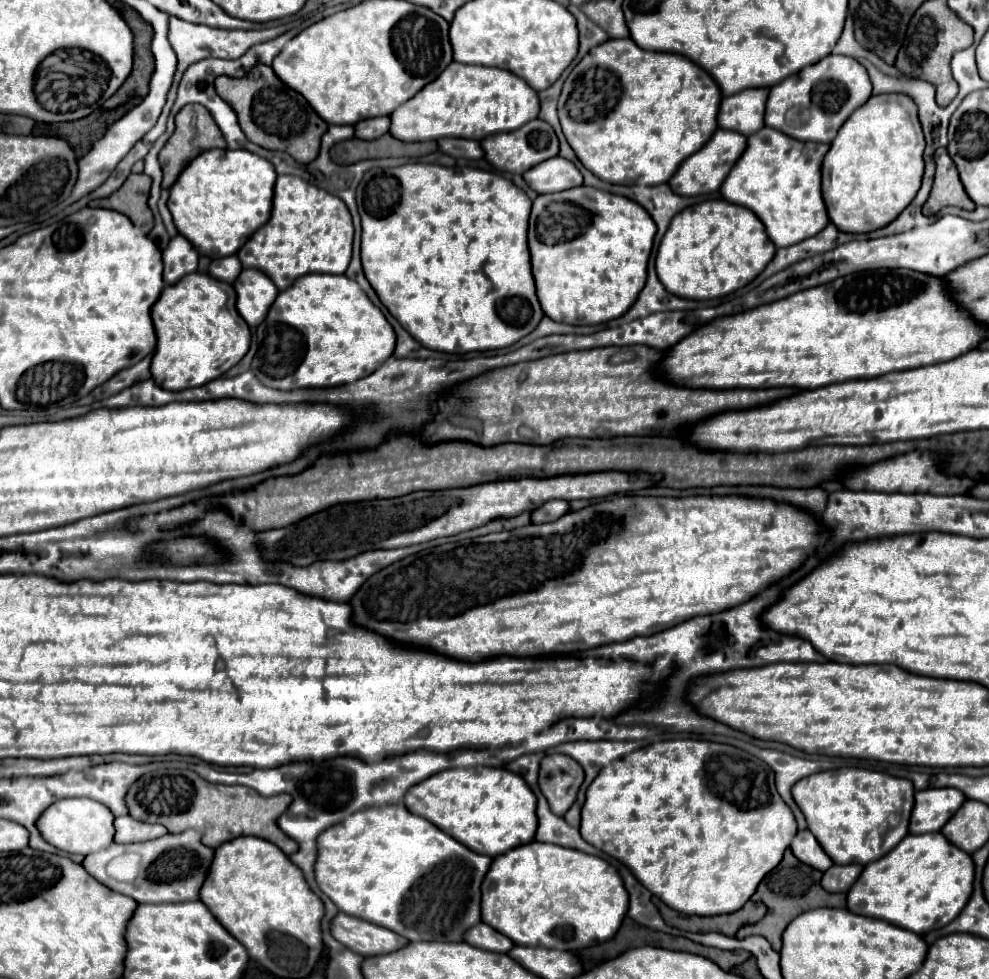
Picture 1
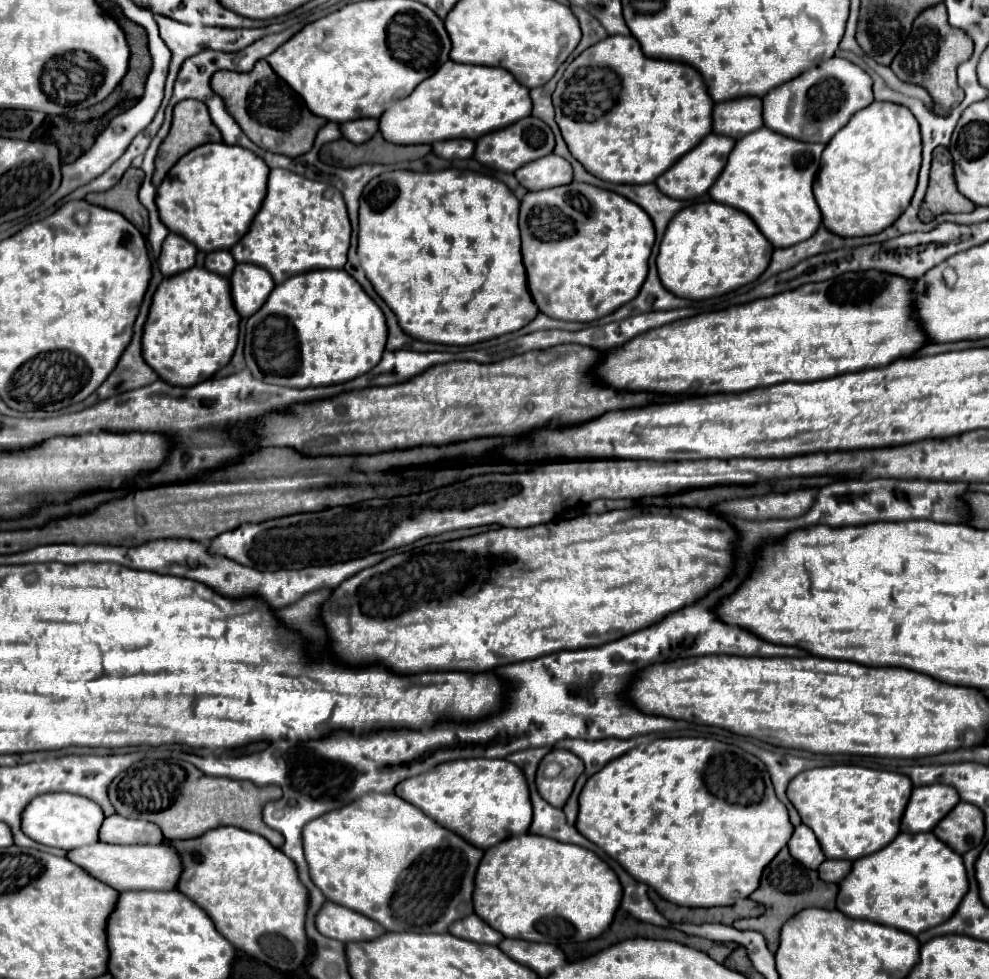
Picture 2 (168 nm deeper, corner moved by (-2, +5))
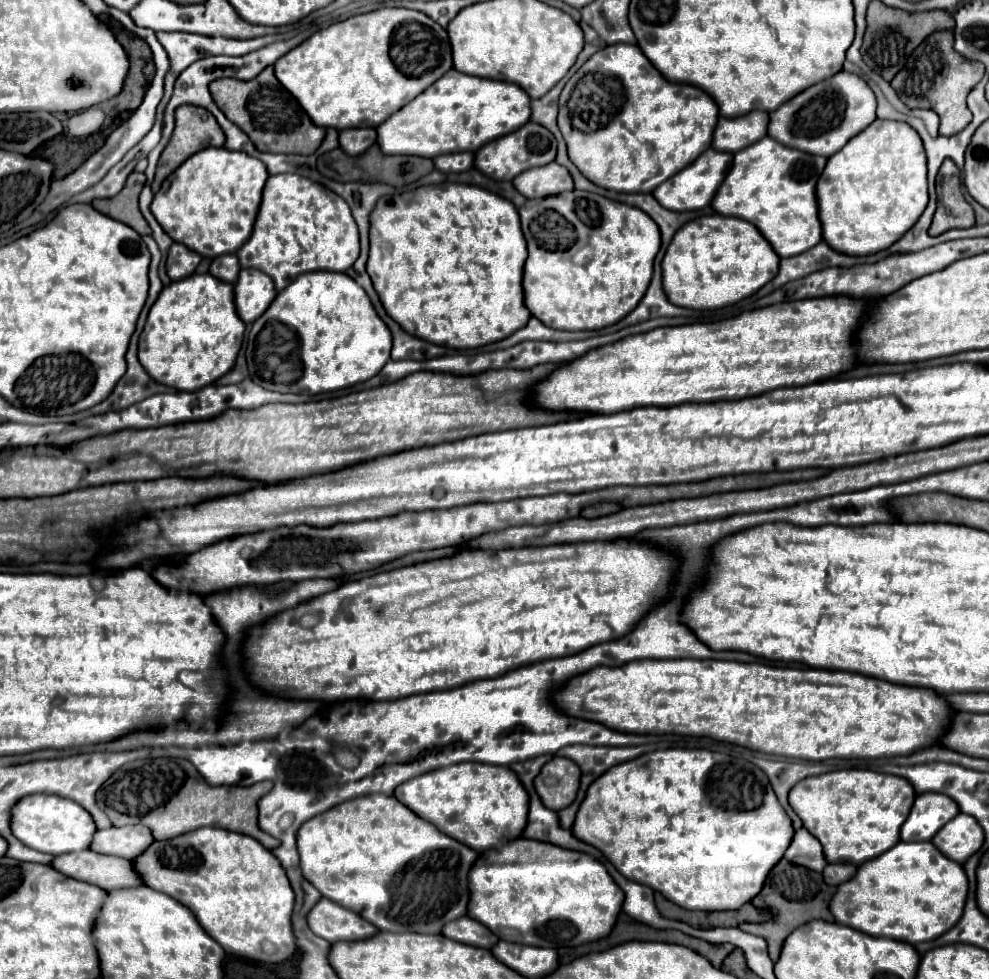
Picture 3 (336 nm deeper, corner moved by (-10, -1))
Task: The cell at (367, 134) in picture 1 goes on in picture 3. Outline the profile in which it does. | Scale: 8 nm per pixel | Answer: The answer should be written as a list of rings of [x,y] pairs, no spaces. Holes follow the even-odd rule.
[[[374,128],[342,130],[338,134],[338,140],[340,140],[340,148],[348,156],[360,156],[362,152],[366,152],[376,142],[376,130]]]

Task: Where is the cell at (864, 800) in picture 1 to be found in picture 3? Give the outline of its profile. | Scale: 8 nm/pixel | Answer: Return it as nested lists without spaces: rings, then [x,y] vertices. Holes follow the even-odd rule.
[[[836,770],[800,780],[788,794],[788,802],[802,818],[806,830],[824,846],[828,862],[864,864],[900,840],[900,828],[910,814],[916,792],[908,780],[872,770]]]

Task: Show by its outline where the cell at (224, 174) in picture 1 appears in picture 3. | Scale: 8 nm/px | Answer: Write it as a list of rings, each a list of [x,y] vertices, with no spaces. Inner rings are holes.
[[[204,148],[190,156],[186,162],[182,162],[182,166],[178,166],[176,172],[162,182],[160,190],[154,194],[150,210],[158,224],[162,226],[162,230],[174,242],[184,244],[186,248],[198,252],[200,256],[216,258],[222,254],[234,254],[252,234],[266,178],[268,178],[266,166],[258,158],[228,148]]]

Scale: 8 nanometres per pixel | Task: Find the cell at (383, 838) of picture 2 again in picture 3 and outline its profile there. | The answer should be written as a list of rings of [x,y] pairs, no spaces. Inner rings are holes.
[[[368,794],[346,800],[310,820],[296,832],[296,848],[300,854],[302,876],[324,896],[358,912],[378,930],[438,934],[450,920],[466,916],[468,906],[468,872],[478,852],[438,832],[430,822],[422,820],[394,796]]]

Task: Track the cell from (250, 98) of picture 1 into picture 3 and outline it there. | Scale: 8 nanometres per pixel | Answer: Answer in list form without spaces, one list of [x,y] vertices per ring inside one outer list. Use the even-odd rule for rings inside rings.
[[[274,66],[266,68],[254,80],[220,78],[210,84],[210,92],[224,116],[234,122],[242,132],[250,136],[254,146],[262,152],[286,152],[286,154],[314,154],[324,140],[326,130],[312,124],[308,114],[292,98],[292,94],[276,80]]]

